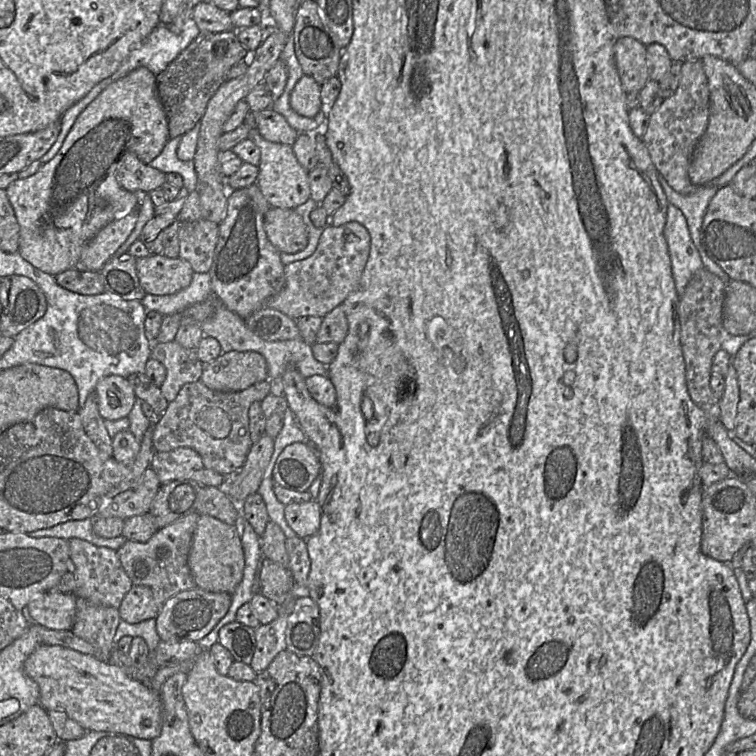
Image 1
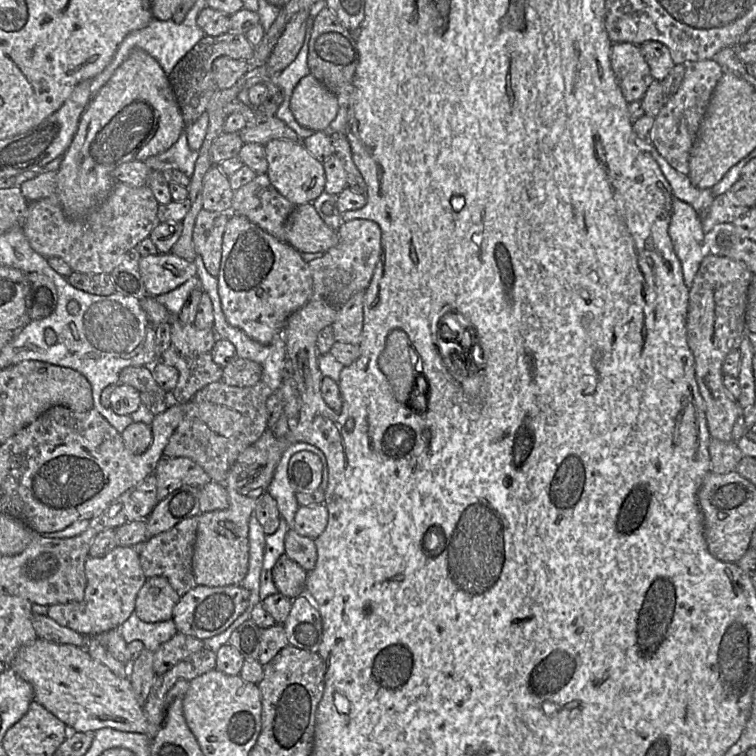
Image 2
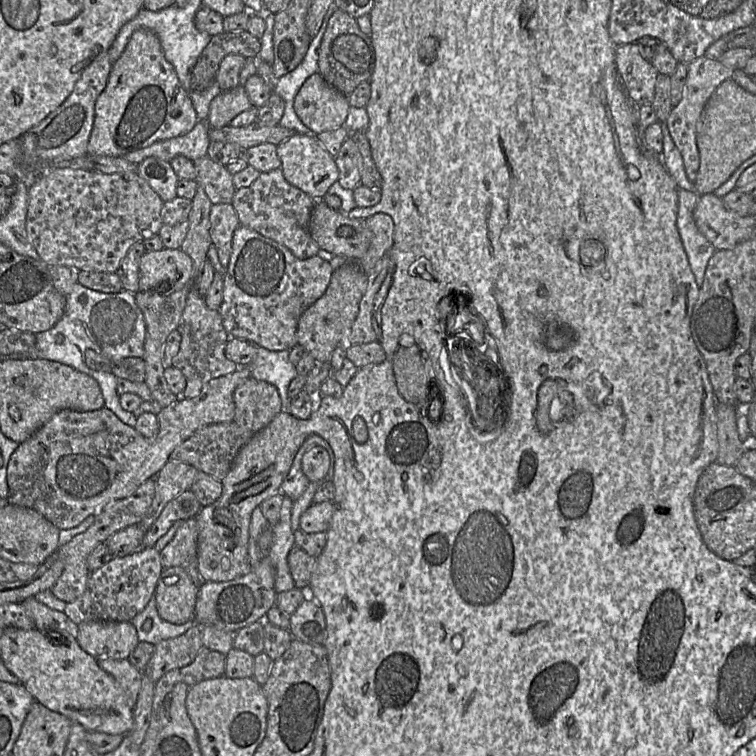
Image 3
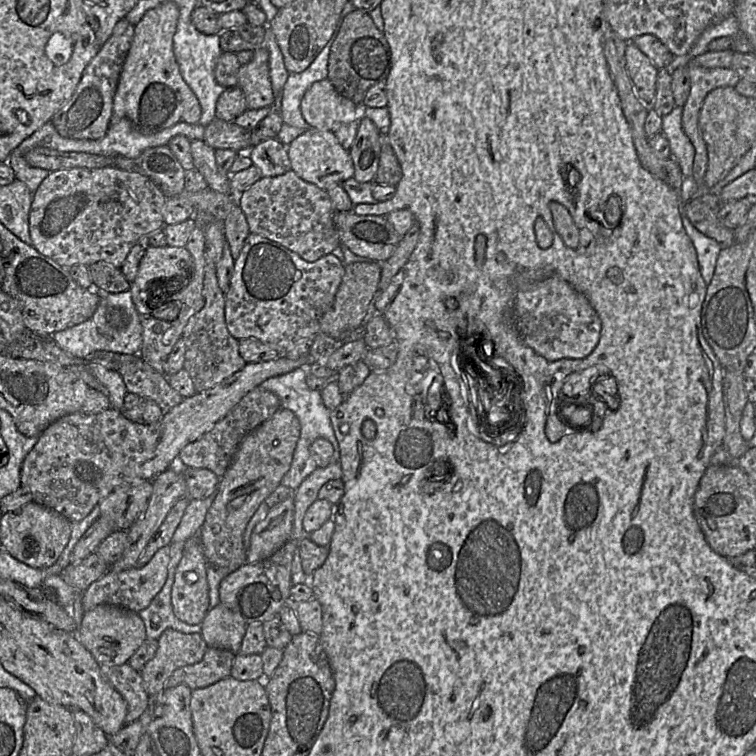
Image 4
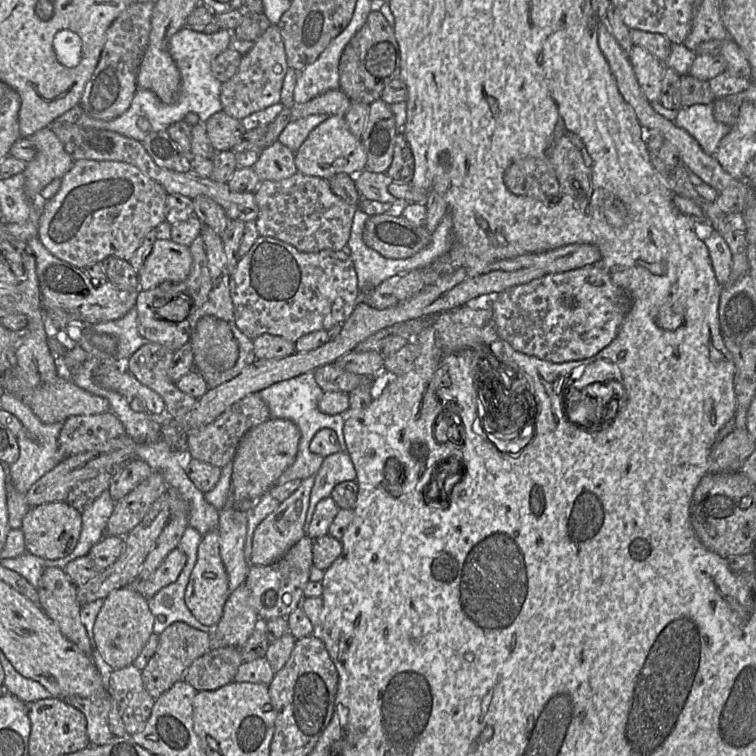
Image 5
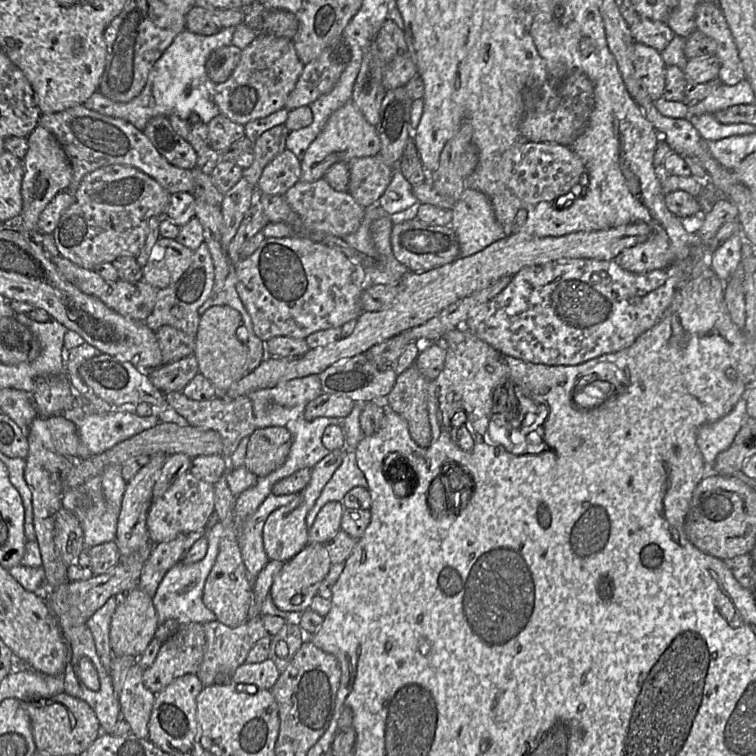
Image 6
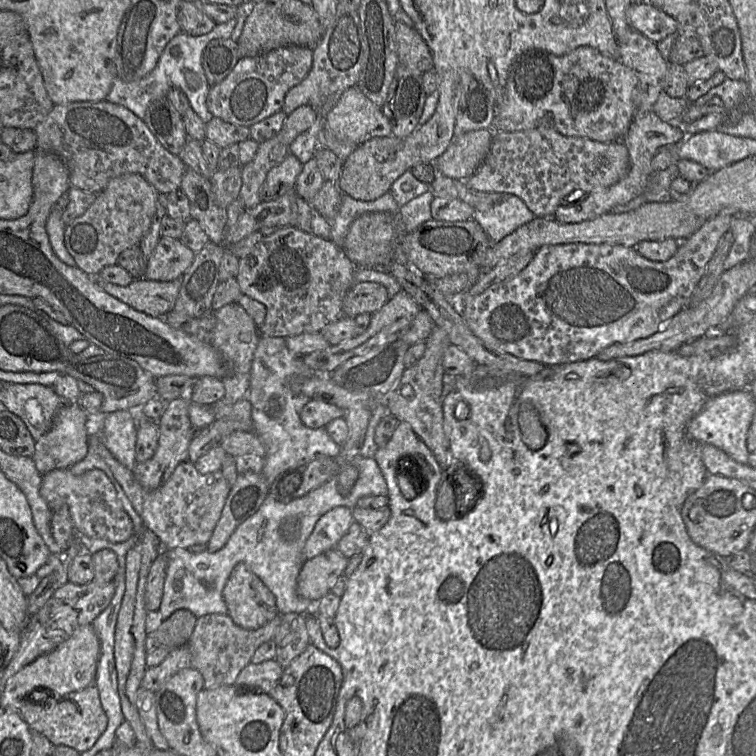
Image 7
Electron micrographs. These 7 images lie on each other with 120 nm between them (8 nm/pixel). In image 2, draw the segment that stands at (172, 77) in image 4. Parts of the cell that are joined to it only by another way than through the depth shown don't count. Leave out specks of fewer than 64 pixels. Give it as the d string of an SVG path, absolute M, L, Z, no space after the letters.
M134 49L108 82L92 96L81 115L73 140L56 171L43 172L22 183L22 195L29 201L56 196L70 220L83 220L109 196L115 180L113 171L129 161L144 161L168 150L185 131L185 123L171 89L168 75L159 63L142 49Z

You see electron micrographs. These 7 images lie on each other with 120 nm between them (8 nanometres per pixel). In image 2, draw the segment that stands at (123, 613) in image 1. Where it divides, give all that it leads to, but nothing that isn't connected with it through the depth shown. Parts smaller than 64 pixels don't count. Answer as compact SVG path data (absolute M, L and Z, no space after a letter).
M165 577L149 578L137 594L134 614L147 623L168 621L179 599Z

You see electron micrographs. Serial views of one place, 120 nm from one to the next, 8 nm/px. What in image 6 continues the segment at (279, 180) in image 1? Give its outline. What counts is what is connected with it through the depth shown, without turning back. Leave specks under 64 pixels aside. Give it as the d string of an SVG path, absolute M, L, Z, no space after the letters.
M350 100L334 111L326 124L307 148L300 159L301 176L303 182L314 182L323 178L328 168L336 162L345 162L375 156L381 148L380 139L374 125L368 123L357 106Z

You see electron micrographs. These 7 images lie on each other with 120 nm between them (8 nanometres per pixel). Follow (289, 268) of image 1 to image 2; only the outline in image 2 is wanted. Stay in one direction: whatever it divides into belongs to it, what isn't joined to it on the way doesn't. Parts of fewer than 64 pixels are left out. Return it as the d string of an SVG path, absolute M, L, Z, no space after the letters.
M354 219L342 223L336 230L338 241L321 257L308 262L313 282L313 298L340 307L353 295L369 285L382 254L381 229L368 219Z

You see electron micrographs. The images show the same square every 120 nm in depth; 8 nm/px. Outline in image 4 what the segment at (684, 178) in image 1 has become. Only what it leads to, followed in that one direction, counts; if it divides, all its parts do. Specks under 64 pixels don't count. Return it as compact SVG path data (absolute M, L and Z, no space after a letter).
M691 61L687 68L690 91L685 104L682 106L681 123L684 133L695 150L691 177L701 186L708 161L706 144L698 126L702 103L711 90L724 86L735 87L740 77L731 67L704 68Z

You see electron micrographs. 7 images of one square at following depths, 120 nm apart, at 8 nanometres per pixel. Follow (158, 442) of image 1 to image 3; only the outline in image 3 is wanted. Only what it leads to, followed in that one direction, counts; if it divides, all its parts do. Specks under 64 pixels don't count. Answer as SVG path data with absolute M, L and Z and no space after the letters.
M249 377L235 389L234 403L235 414L231 421L199 429L174 449L171 460L187 463L200 473L222 481L240 449L282 411L278 389L273 384L253 377Z

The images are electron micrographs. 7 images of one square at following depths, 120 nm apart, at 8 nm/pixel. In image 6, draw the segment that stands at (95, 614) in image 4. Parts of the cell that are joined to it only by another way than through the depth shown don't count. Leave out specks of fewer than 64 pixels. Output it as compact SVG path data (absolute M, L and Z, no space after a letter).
M136 587L121 595L110 624L114 657L138 658L154 638L158 626L152 598Z

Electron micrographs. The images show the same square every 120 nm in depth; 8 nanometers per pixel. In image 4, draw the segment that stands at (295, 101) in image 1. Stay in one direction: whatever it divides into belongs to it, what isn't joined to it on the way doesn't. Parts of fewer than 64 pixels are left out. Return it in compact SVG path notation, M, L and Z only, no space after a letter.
M327 79L314 82L301 99L300 111L304 120L322 131L360 119L360 106L342 96Z

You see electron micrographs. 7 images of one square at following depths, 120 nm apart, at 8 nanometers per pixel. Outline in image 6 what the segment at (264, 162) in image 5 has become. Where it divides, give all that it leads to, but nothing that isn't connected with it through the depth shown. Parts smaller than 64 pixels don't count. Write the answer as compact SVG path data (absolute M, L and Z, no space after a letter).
M285 149L270 161L259 178L257 193L284 195L300 180L301 165L296 155Z

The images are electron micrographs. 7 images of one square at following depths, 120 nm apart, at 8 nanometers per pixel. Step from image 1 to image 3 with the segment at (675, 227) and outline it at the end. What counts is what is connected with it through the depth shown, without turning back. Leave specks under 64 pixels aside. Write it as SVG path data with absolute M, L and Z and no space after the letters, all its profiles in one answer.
M678 188L676 226L690 268L695 276L697 285L700 287L704 280L709 259L716 249L698 230L693 218L693 211L699 196L696 191L687 191Z

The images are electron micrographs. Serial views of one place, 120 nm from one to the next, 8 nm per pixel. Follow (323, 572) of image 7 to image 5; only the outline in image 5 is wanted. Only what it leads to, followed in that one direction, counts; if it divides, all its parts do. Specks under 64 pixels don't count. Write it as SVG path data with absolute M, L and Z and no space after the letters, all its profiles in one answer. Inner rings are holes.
M305 535L282 558L267 566L250 565L244 585L249 589L252 606L258 617L268 621L278 617L287 618L295 609L300 608L304 589L310 581L313 567L312 539ZM284 594L290 594L289 605L283 603Z

